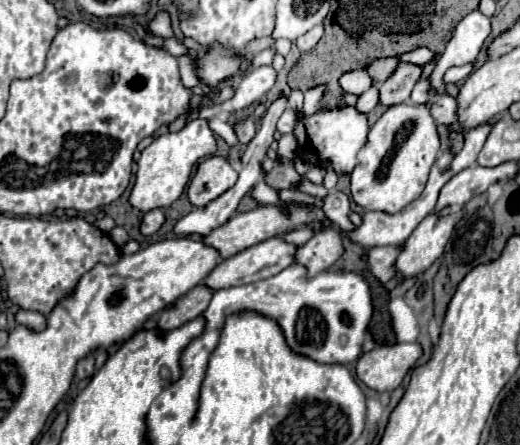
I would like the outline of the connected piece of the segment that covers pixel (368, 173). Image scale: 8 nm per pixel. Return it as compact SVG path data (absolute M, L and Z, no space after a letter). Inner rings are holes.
M399 103L389 107L371 127L367 145L357 155L357 167L351 173L351 195L365 211L397 213L421 195L429 169L439 153L439 135L427 105Z

